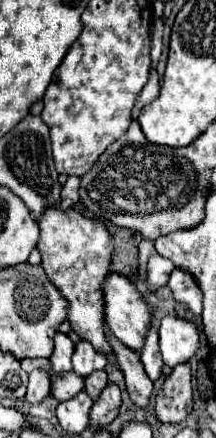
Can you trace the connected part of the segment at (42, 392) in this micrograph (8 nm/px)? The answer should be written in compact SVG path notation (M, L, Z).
M33 371L29 375L29 389L25 401L41 403L49 395L49 375L45 371Z

